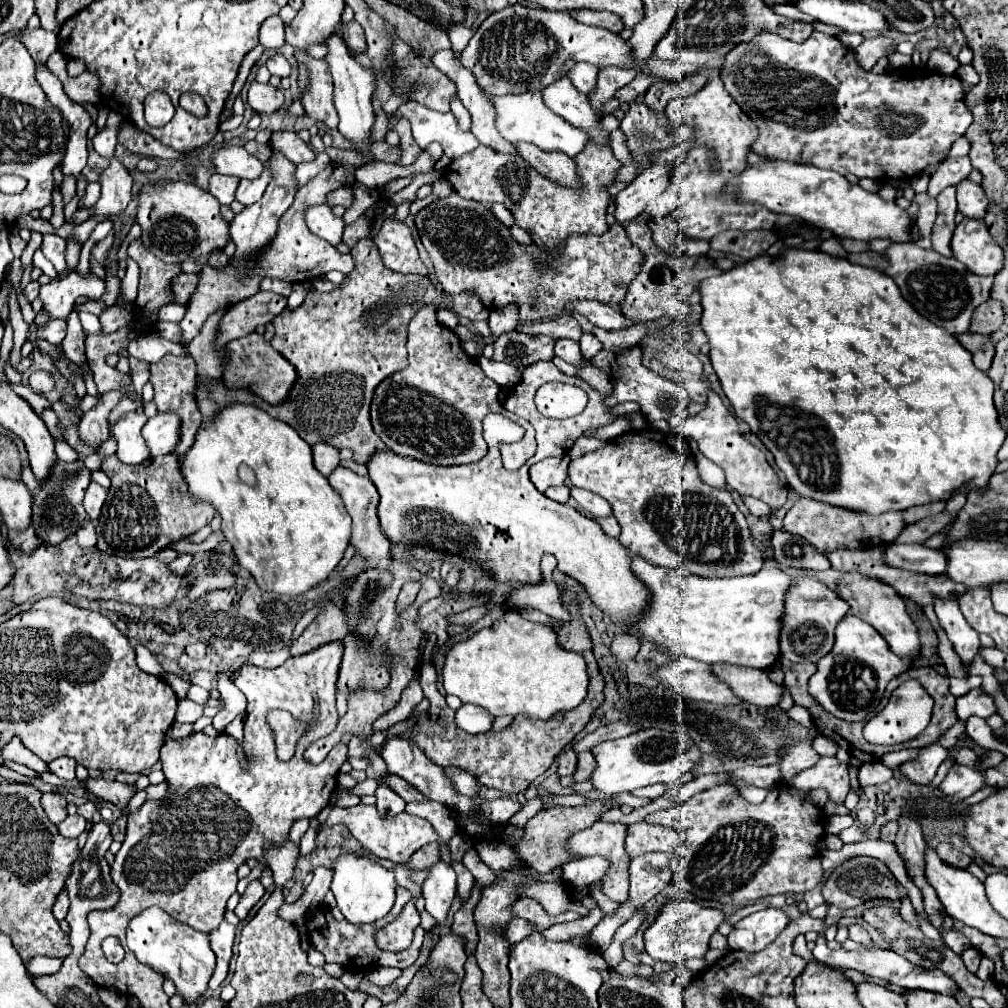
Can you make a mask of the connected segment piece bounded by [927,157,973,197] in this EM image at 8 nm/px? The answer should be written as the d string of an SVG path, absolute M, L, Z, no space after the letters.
M947 157L947 159L939 165L939 169L935 171L935 175L931 175L927 195L929 195L929 197L937 197L945 187L957 185L959 181L967 179L967 175L969 175L971 169L973 169L973 167L971 167L969 157Z

